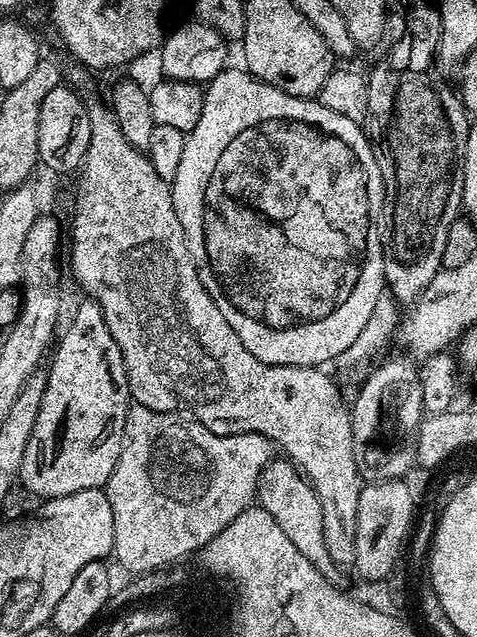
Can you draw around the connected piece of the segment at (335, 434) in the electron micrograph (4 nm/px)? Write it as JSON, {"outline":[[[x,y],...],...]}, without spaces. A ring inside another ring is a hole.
{"outline":[[[99,98],[86,99],[87,111],[89,112],[89,148],[87,154],[83,157],[81,175],[83,179],[79,182],[79,208],[75,212],[75,240],[71,246],[71,268],[75,272],[75,278],[79,281],[79,286],[84,290],[86,297],[98,304],[101,312],[105,316],[105,324],[109,324],[109,332],[113,340],[117,340],[117,348],[121,348],[121,356],[125,360],[127,369],[127,379],[131,389],[131,401],[136,406],[144,406],[150,410],[156,410],[162,414],[178,414],[186,412],[194,421],[200,422],[206,430],[221,436],[230,434],[263,434],[270,442],[275,443],[280,451],[283,450],[286,457],[292,464],[299,467],[307,483],[315,489],[317,496],[321,500],[323,509],[323,527],[325,528],[325,548],[329,548],[329,556],[341,568],[347,568],[355,561],[357,552],[357,540],[355,539],[355,521],[357,520],[357,500],[361,496],[364,488],[364,481],[359,476],[359,465],[353,452],[353,432],[351,431],[351,416],[348,403],[343,403],[343,398],[339,395],[339,386],[326,373],[326,369],[317,366],[274,366],[265,364],[241,344],[237,332],[229,328],[229,320],[221,316],[221,308],[213,304],[213,296],[201,284],[201,276],[197,272],[195,262],[189,252],[189,244],[185,240],[185,232],[181,228],[181,220],[177,220],[177,212],[173,208],[173,196],[169,183],[161,180],[157,176],[157,171],[153,164],[147,159],[146,153],[125,138],[121,132],[121,124],[117,124],[115,114],[106,101]]]}

